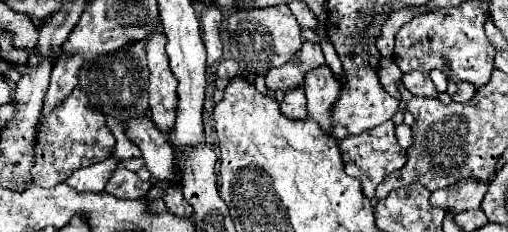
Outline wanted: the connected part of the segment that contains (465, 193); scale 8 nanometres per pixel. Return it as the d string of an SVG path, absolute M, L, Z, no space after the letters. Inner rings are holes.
M463 180L453 184L453 188L443 188L431 194L431 204L441 206L441 208L451 208L453 212L461 210L471 210L479 208L481 200L487 192L489 182L479 182L479 180Z

